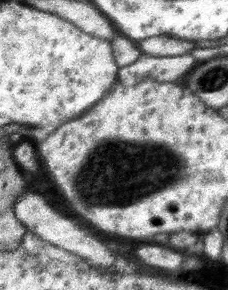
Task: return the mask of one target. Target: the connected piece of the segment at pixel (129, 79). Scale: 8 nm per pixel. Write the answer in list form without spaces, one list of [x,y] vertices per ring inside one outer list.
[[[191,52],[174,57],[156,57],[143,53],[134,63],[120,68],[117,75],[119,81],[124,84],[140,83],[145,79],[155,79],[162,83],[176,82],[180,75],[186,74],[190,69],[196,67],[198,63],[200,63],[199,56]]]

